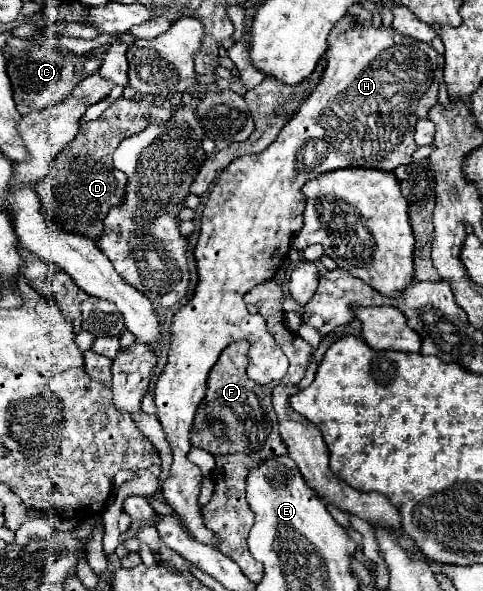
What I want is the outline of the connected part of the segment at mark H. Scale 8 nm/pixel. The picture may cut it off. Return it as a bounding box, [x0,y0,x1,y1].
[155,17,439,545]

